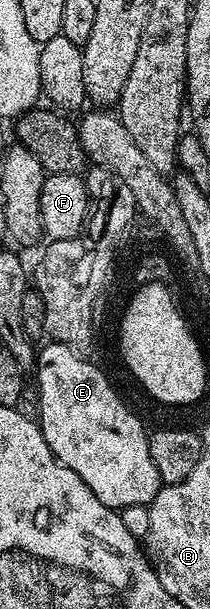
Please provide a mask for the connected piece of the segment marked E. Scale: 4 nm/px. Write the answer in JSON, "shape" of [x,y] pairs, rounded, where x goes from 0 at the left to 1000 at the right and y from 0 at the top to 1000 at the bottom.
{"shape":[[[224,562],[224,570],[176,578],[171,611],[181,609],[181,681],[171,693],[200,703],[210,724],[229,724],[229,737],[495,829],[576,836],[610,829],[700,831],[752,813],[776,790],[743,770],[743,757],[724,757],[714,742],[714,718],[700,703],[676,703],[676,695],[600,670],[600,662],[543,644],[524,622],[448,596],[424,596],[352,571],[300,563]]]}

